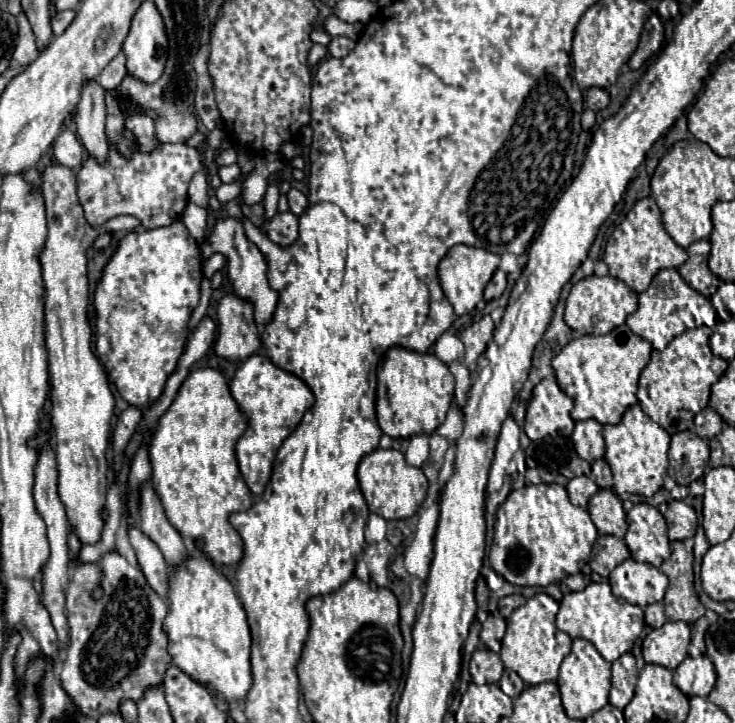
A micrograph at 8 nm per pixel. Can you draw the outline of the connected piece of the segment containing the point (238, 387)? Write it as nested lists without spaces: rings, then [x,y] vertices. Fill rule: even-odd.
[[[251,355],[247,361],[243,361],[243,365],[237,369],[231,381],[231,395],[239,403],[243,415],[249,419],[249,427],[239,437],[235,447],[239,469],[251,493],[261,497],[265,485],[271,479],[271,469],[277,449],[295,431],[305,411],[313,407],[315,395],[311,393],[305,381],[301,381],[297,375],[289,371],[279,369],[265,355]]]

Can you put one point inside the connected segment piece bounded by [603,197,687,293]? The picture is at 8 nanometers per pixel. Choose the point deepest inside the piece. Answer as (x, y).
(639, 247)

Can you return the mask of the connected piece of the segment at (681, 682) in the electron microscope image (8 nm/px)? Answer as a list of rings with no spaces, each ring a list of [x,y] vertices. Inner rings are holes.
[[[687,657],[675,671],[673,671],[673,683],[687,695],[699,695],[707,697],[709,691],[715,685],[715,669],[709,657]]]

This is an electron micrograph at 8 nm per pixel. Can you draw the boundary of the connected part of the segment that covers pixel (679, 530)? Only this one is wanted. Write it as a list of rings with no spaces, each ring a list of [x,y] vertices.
[[[671,499],[667,503],[665,521],[669,527],[669,539],[671,541],[683,541],[683,539],[695,535],[697,515],[695,515],[695,509],[691,505],[687,505],[685,501]]]

